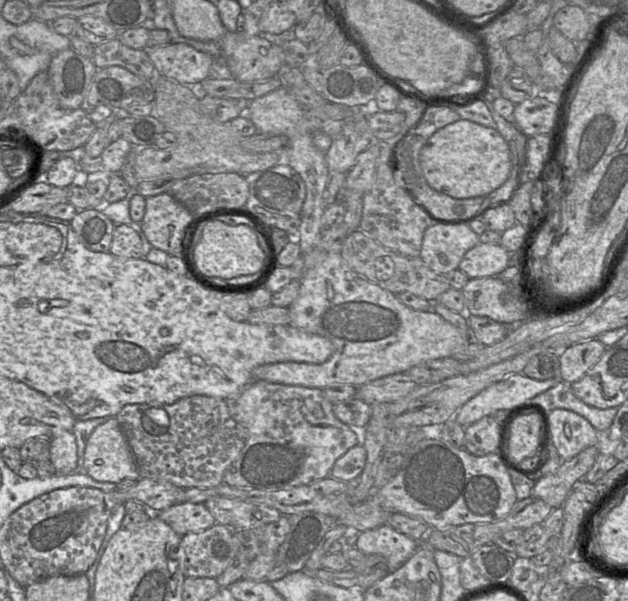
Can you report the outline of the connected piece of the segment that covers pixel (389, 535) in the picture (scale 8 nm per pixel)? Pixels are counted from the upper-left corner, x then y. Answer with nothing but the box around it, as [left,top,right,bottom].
[355,524,418,572]

